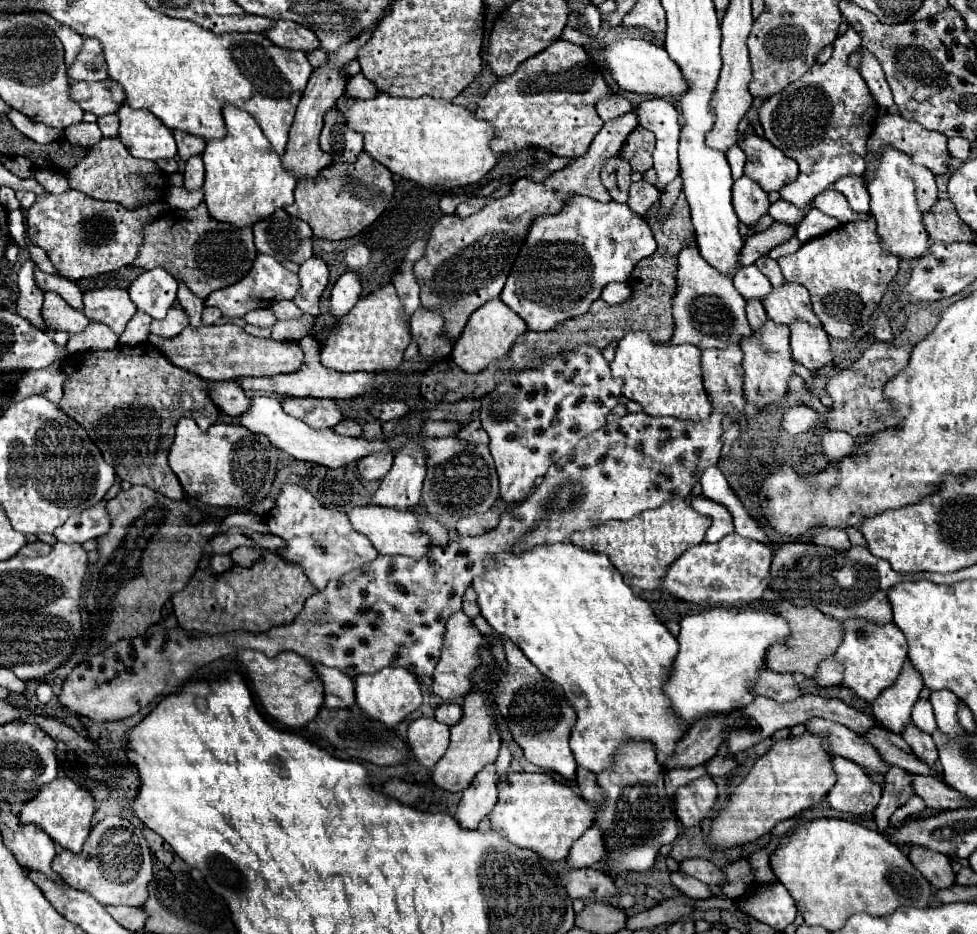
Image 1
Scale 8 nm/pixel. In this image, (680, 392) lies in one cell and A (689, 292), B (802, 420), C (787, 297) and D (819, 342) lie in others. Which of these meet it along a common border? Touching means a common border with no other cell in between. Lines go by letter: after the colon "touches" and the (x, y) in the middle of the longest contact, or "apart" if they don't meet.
A: touches (686, 342)
B: apart
C: apart
D: apart

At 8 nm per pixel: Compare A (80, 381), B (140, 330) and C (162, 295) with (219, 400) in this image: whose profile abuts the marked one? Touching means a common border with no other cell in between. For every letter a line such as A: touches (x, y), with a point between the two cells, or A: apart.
A: touches (211, 399)
B: apart
C: apart

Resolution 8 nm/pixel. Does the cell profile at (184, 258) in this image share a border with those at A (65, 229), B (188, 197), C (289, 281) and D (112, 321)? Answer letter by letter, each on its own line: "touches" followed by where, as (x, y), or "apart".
A: touches (143, 235)
B: touches (187, 210)
C: touches (233, 283)
D: apart

